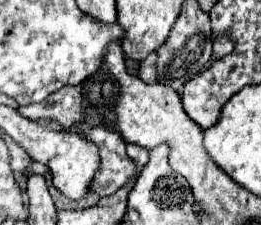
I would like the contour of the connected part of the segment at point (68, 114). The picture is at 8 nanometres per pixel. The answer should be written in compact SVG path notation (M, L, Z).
M84 83L82 85L66 85L58 91L54 91L46 101L36 103L36 105L26 105L26 107L18 107L18 113L22 117L28 117L32 121L48 117L58 121L64 129L70 129L76 121L80 121L82 113L84 113Z

